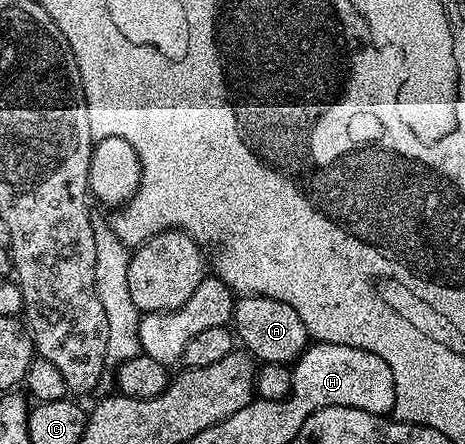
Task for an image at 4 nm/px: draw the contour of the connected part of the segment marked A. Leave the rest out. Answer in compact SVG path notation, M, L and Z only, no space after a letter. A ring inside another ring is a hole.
M241 296L233 306L231 328L240 347L261 364L292 365L311 343L307 326L303 326L303 318L299 318L287 302L266 296Z

